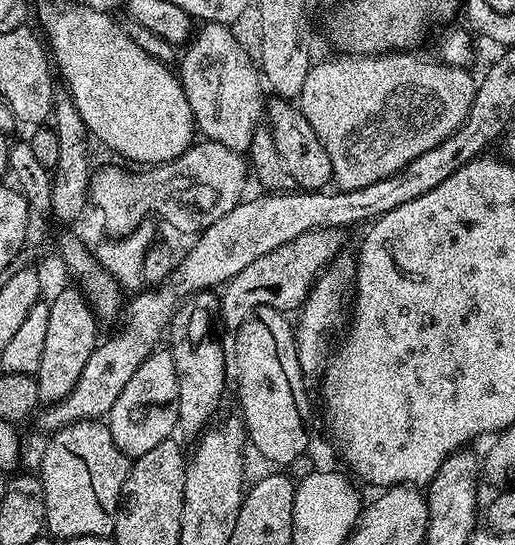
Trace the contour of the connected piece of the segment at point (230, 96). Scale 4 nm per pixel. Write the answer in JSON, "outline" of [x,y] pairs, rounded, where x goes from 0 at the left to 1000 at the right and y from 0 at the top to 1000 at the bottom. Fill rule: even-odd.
{"outline":[[[392,40],[388,48],[381,51],[379,62],[369,70],[363,84],[357,88],[355,99],[348,108],[348,143],[351,149],[351,161],[359,167],[359,176],[363,185],[371,193],[371,207],[375,209],[375,224],[379,228],[381,239],[390,240],[400,257],[410,262],[423,262],[425,266],[441,266],[441,273],[450,277],[466,277],[470,281],[482,279],[483,268],[487,266],[487,255],[495,251],[499,235],[509,231],[511,226],[511,198],[517,194],[518,182],[517,176],[507,176],[507,160],[511,167],[511,139],[503,128],[501,117],[483,103],[483,94],[466,79],[464,73],[452,66],[454,51],[450,48],[439,46],[435,42],[402,42]]]}

